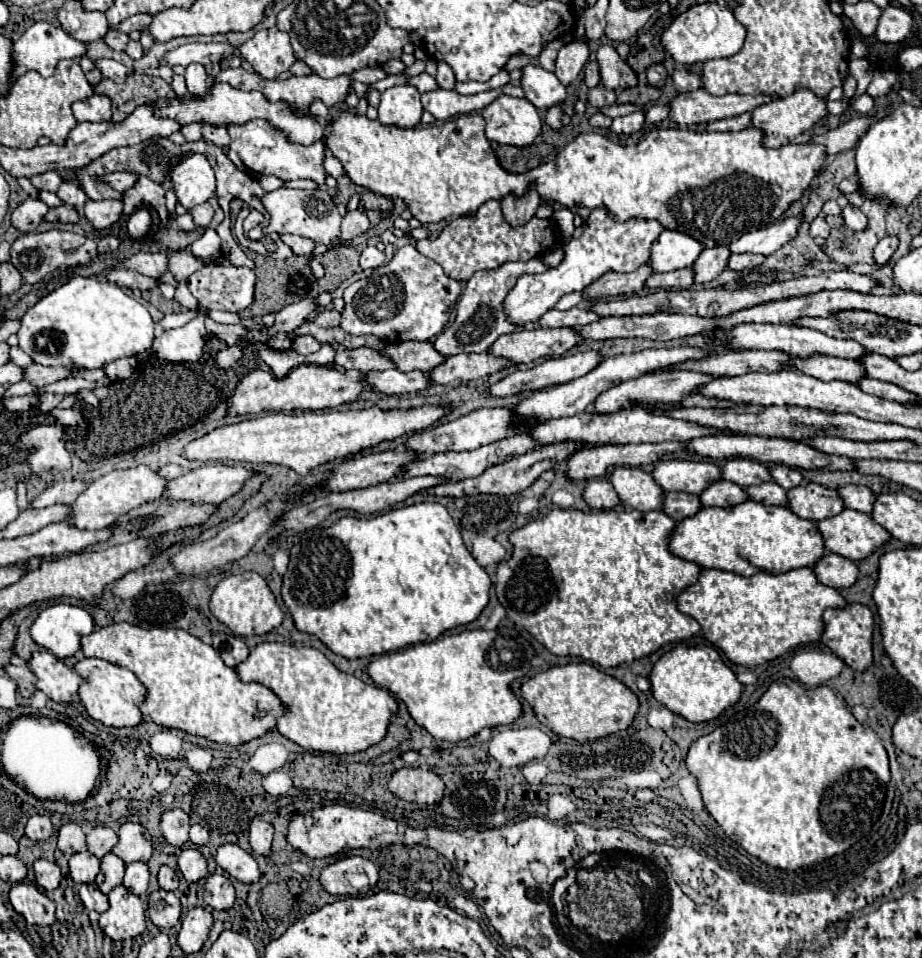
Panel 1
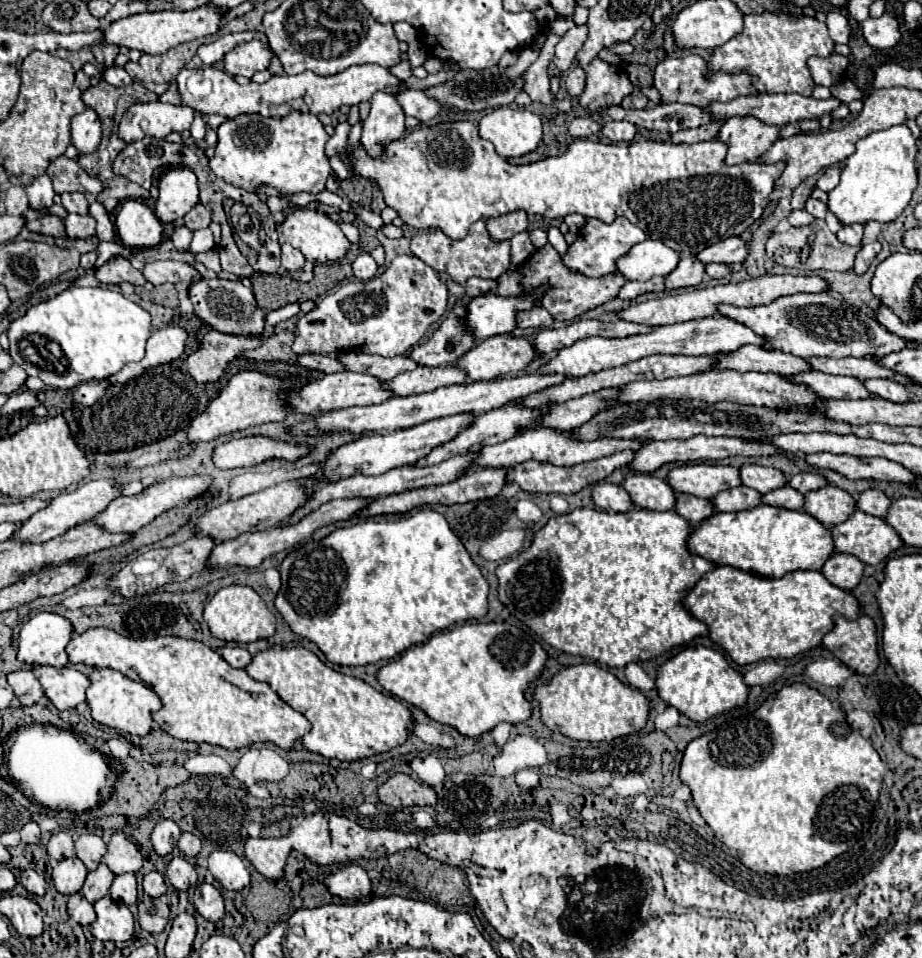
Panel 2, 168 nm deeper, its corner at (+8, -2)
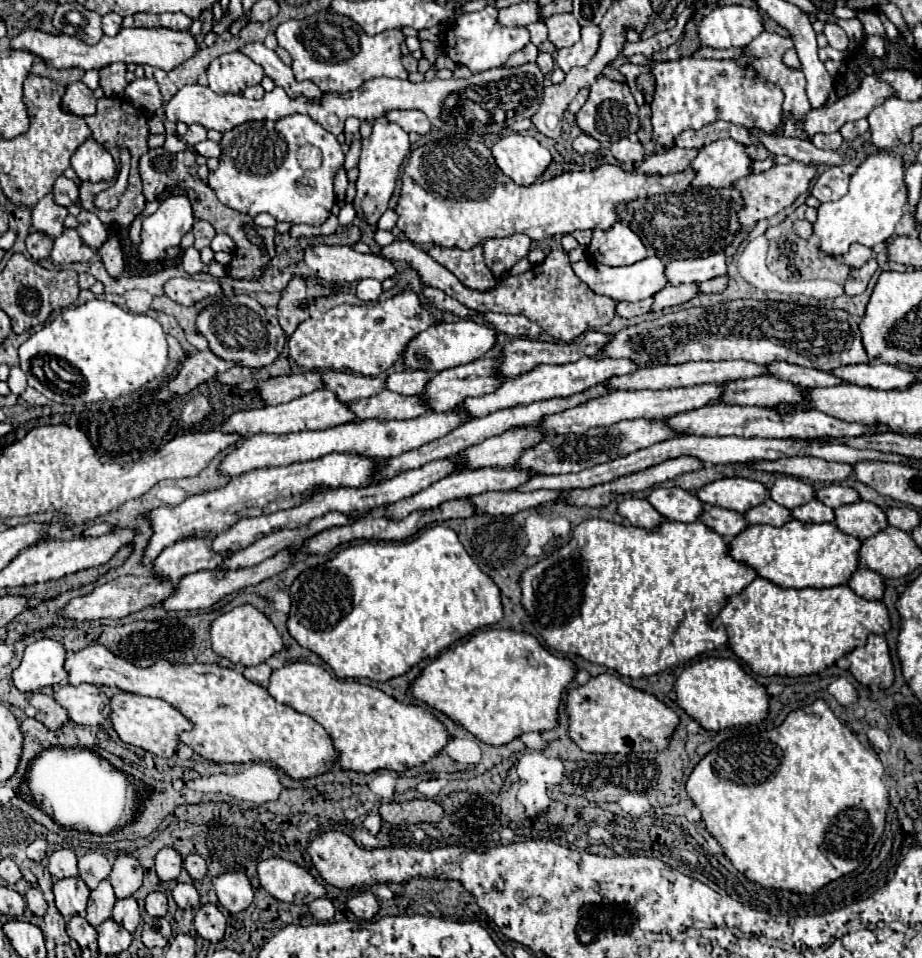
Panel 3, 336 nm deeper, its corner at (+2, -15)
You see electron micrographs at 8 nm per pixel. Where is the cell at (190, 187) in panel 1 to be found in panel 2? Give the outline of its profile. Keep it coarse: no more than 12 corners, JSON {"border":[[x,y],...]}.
{"border":[[175,167],[161,177],[155,215],[171,223],[199,203],[197,175]]}

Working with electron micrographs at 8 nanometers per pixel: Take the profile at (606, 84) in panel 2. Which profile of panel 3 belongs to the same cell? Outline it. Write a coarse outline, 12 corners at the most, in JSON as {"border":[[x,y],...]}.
{"border":[[599,76],[575,122],[601,144],[639,130],[627,84]]}

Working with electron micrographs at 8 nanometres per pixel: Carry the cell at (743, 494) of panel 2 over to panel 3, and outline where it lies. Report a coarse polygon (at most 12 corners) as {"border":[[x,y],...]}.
{"border":[[771,498],[745,512],[749,524],[783,526],[789,508]]}

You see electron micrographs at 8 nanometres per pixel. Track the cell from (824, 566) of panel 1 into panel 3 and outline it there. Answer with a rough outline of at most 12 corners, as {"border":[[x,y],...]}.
{"border":[[863,566],[849,588],[865,600],[881,600],[881,574]]}

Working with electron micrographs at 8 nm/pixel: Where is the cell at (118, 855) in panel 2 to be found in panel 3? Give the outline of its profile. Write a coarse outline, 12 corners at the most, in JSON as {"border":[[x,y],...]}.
{"border":[[117,856],[109,882],[117,898],[133,896],[143,880],[137,858]]}

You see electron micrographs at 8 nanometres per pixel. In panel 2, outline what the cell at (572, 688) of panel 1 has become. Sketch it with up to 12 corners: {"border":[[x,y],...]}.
{"border":[[597,663],[533,689],[541,721],[575,741],[645,727],[645,695]]}

